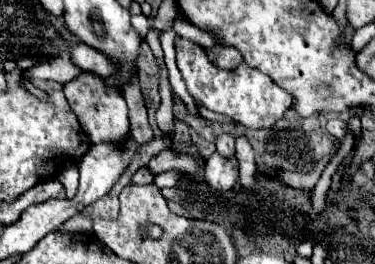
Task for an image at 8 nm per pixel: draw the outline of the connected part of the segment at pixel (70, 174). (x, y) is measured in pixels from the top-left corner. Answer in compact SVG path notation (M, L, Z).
M69 166L69 168L63 168L59 174L57 174L57 180L65 186L65 192L67 192L67 198L73 198L77 194L77 182L79 182L79 172L75 166Z

